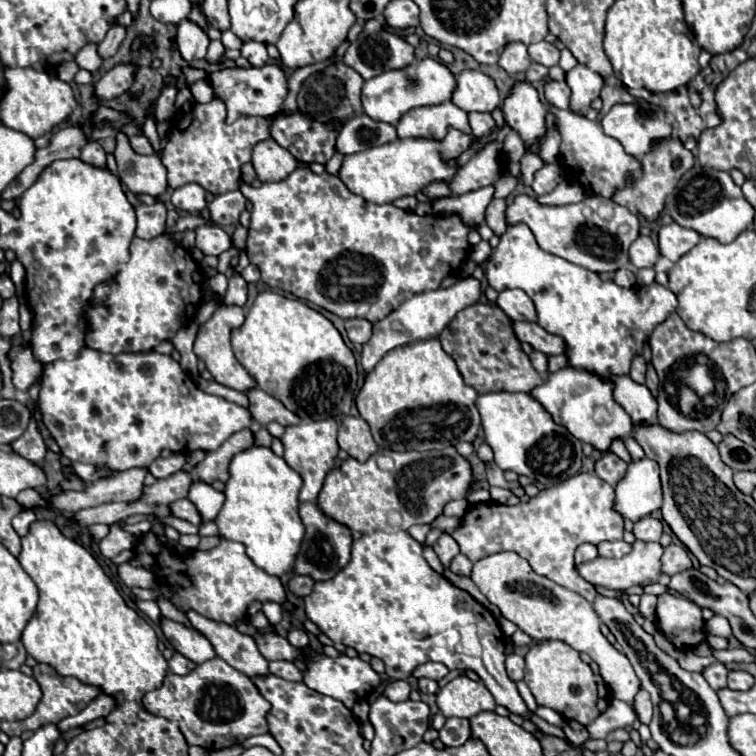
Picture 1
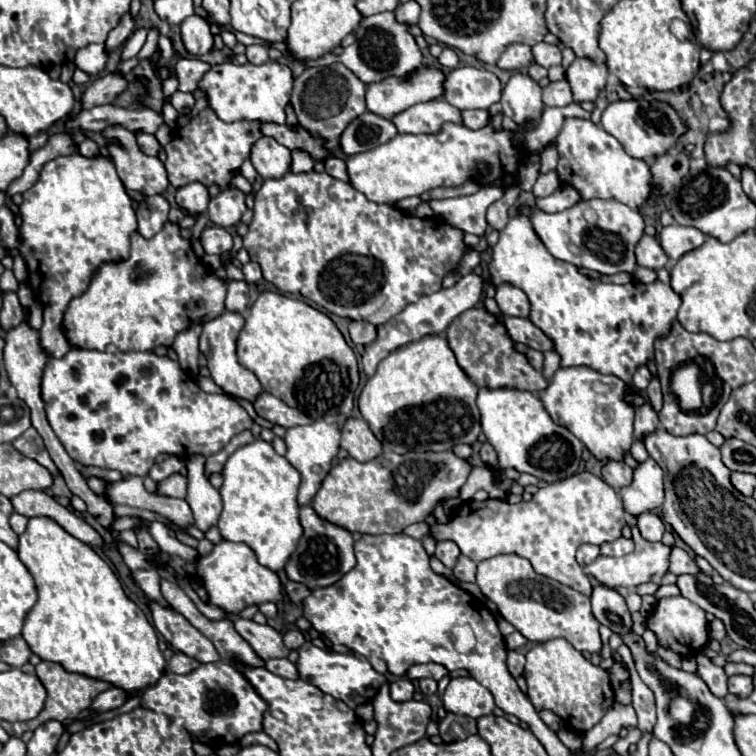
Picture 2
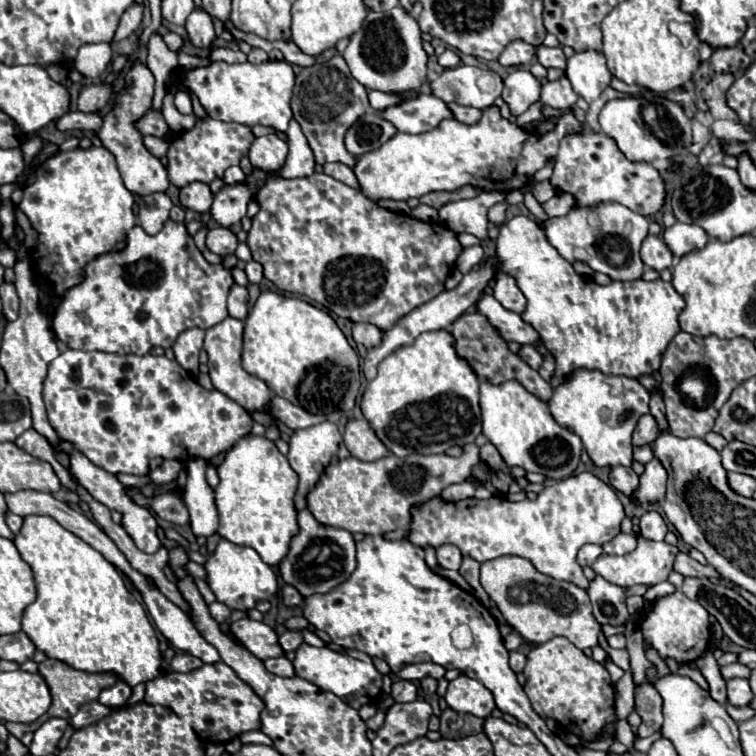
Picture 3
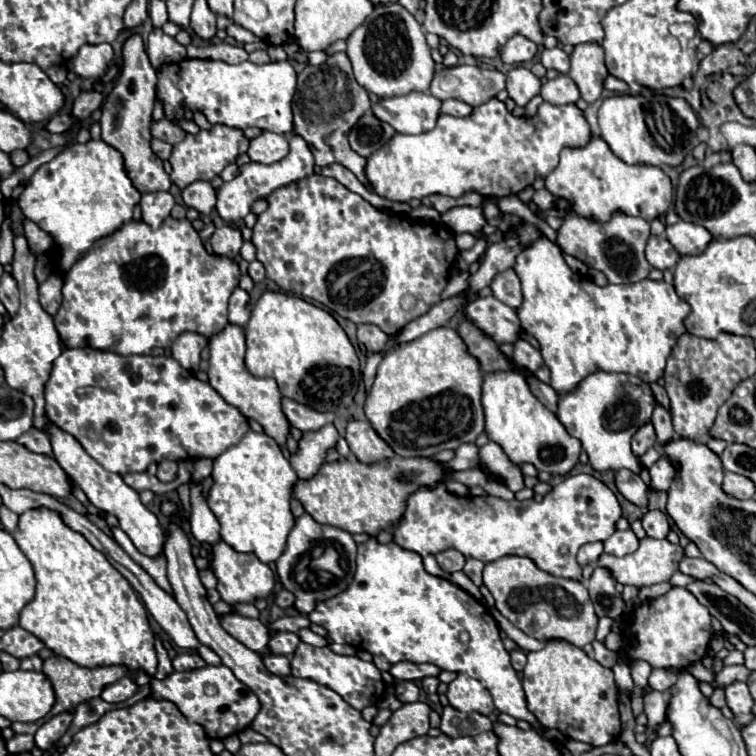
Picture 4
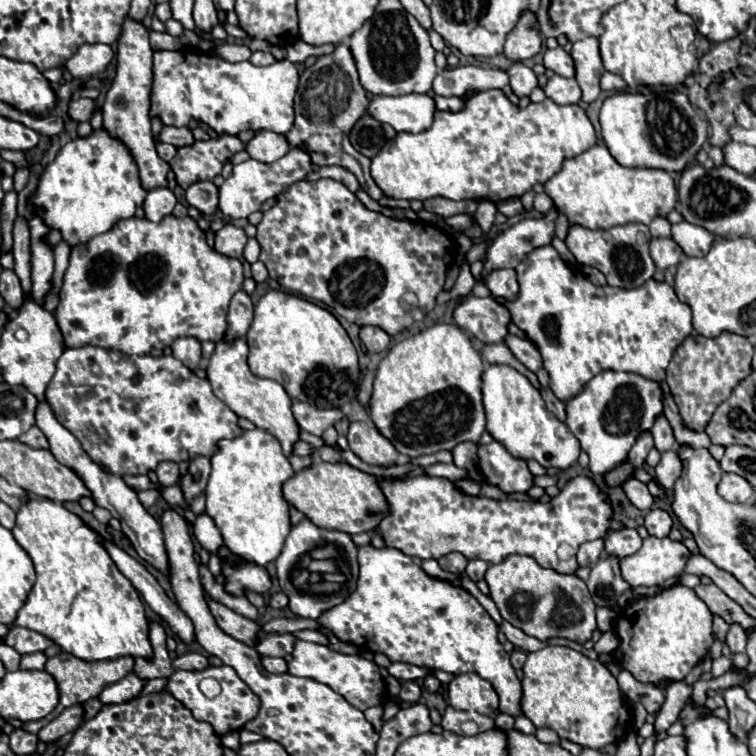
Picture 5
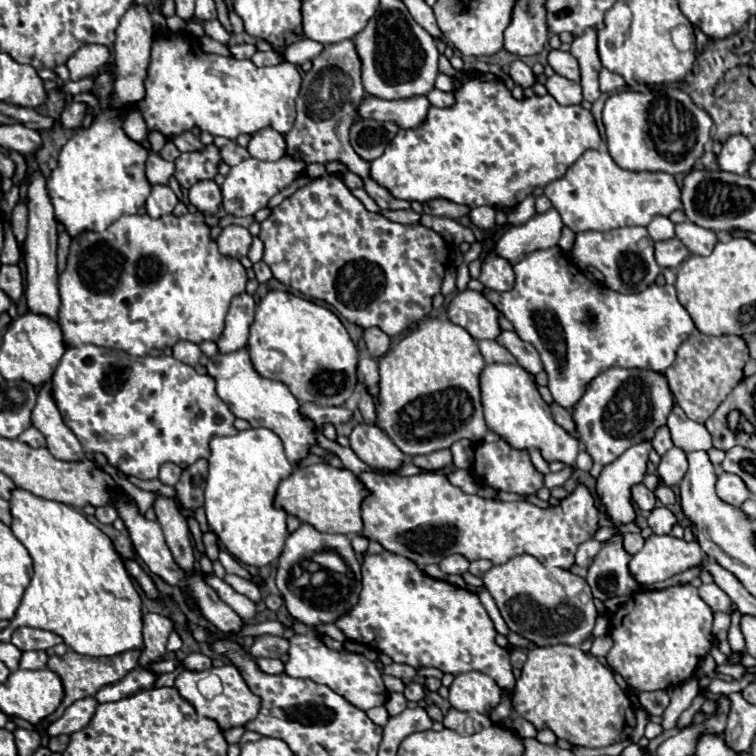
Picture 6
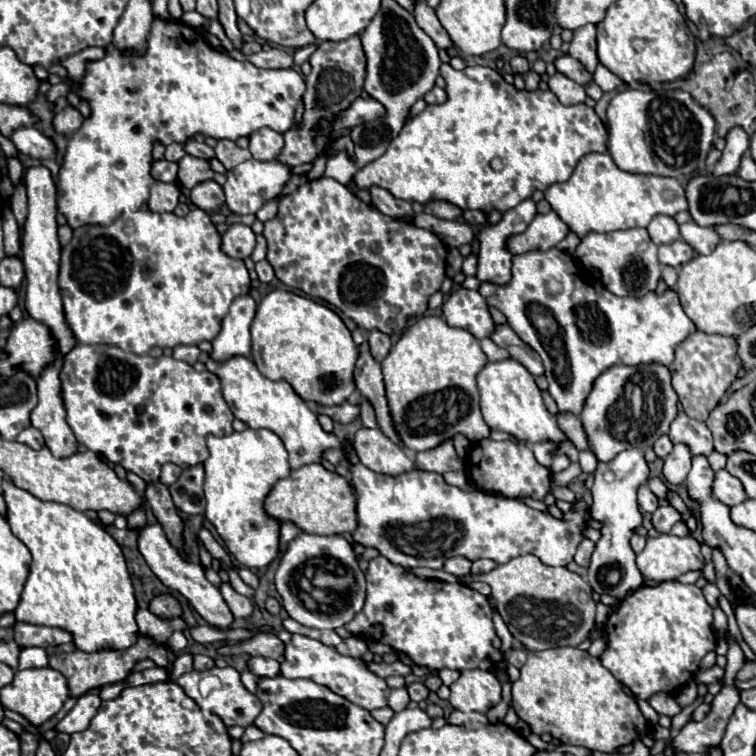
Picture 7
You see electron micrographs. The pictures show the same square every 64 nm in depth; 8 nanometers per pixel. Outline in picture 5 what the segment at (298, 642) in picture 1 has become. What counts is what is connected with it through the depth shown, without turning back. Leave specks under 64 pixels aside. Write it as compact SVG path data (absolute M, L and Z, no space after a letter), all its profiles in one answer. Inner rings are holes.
M266 634L256 644L256 652L260 656L280 656L288 658L294 648L294 636L292 634Z

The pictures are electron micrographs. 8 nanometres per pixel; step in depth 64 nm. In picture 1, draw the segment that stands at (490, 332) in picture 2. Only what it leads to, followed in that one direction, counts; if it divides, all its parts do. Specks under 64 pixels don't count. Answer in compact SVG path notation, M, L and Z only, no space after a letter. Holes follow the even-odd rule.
M472 304L456 314L456 318L440 334L444 350L456 360L464 382L476 392L530 392L544 380L532 368L528 356L520 348L518 338L512 332L512 320L492 304Z

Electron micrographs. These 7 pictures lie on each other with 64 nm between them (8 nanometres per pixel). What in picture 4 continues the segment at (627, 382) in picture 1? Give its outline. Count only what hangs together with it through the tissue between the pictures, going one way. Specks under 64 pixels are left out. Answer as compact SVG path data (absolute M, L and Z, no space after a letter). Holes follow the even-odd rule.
M646 424L642 426L634 438L632 438L632 452L636 458L640 458L648 448L652 448L656 444L656 436L654 436L654 428L652 424Z

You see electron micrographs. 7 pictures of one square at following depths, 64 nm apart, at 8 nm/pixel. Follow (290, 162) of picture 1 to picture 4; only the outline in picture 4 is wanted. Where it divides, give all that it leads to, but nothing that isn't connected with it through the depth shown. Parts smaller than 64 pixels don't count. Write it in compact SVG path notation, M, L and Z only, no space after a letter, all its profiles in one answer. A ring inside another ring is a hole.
M262 132L254 140L250 140L248 156L260 164L274 164L288 154L288 140L282 134Z

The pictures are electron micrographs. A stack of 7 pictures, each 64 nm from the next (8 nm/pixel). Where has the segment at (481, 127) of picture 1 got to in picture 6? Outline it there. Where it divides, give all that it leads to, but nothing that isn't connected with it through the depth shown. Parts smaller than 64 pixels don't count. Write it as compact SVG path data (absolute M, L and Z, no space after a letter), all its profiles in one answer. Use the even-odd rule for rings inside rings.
M434 88L432 92L428 92L426 98L428 98L430 104L436 106L436 108L444 108L444 106L452 106L452 104L454 104L454 96L452 96L450 92L440 92L438 88Z

